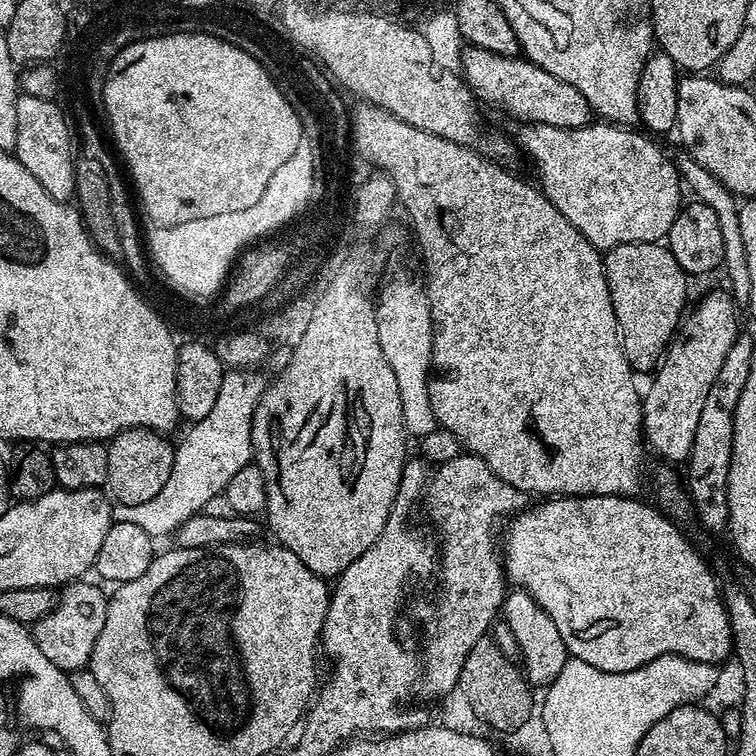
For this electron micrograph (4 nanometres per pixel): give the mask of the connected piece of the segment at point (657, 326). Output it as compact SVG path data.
M663 243L655 244L623 244L607 249L603 253L604 273L610 290L610 298L614 306L616 321L620 327L620 341L633 373L651 373L663 357L682 317L685 315L684 299L688 296L689 277L674 262L674 254Z

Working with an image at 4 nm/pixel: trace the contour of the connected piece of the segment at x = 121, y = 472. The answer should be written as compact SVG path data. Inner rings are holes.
M127 428L107 441L108 483L107 491L116 504L137 506L147 502L162 490L173 469L175 447L167 435L153 428Z

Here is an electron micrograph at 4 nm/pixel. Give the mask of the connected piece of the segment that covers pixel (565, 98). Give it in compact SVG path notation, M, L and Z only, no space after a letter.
M468 46L463 49L460 67L462 79L472 89L472 95L477 101L485 100L509 112L514 119L524 120L525 125L580 128L593 119L593 110L579 90L574 90L570 82L562 82L562 78L554 78L554 74L546 74L546 70L531 64L527 58L490 54L490 50Z

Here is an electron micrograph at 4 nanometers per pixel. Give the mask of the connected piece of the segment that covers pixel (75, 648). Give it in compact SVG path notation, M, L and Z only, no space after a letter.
M81 578L63 585L54 610L50 610L50 614L43 616L30 628L30 635L36 639L36 651L41 652L53 668L60 669L64 674L87 668L94 642L98 642L98 634L102 634L102 625L106 623L108 596L99 588L99 583L87 584L86 581Z

